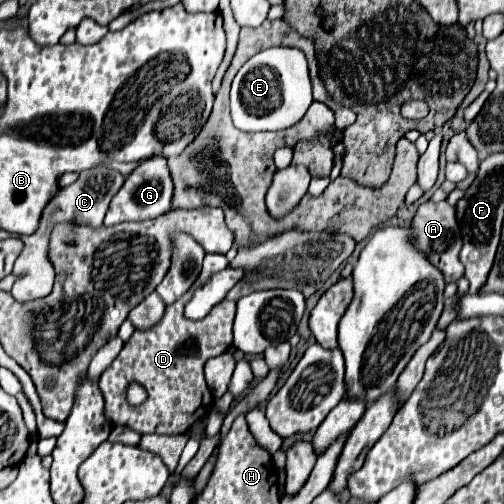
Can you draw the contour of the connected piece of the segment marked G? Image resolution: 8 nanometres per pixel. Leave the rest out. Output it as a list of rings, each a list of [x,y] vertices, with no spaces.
[[[153,156],[145,162],[141,162],[125,180],[121,190],[113,196],[109,210],[105,214],[105,226],[129,222],[129,220],[149,220],[165,214],[171,210],[171,196],[173,196],[173,182],[169,176],[167,160],[161,156]]]

